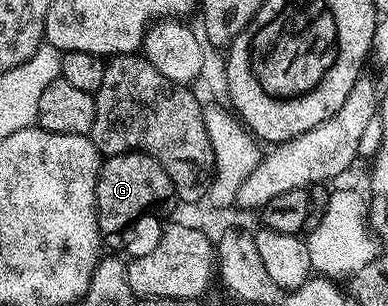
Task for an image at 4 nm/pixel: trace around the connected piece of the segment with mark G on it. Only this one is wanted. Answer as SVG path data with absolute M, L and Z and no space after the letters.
M141 152L111 154L99 165L96 180L98 233L103 236L118 234L157 202L166 202L174 197L172 180L168 180L168 172L160 168L155 158Z

